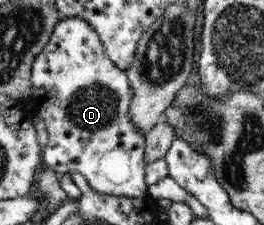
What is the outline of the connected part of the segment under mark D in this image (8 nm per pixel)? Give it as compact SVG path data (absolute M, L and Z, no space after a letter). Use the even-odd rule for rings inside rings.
M61 17L48 45L33 63L32 83L31 95L39 95L42 100L38 114L43 118L49 136L48 143L42 150L45 166L59 174L80 172L95 192L133 198L148 196L147 161L144 159L147 141L145 134L136 128L128 116L132 99L131 81L124 69L107 56L100 33L88 20L81 17Z

